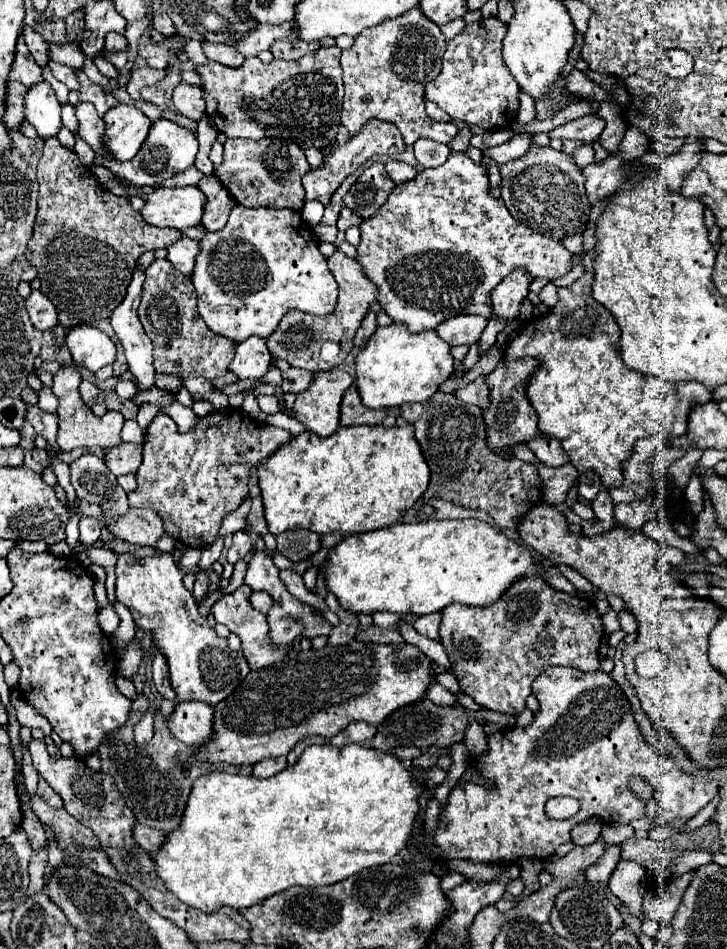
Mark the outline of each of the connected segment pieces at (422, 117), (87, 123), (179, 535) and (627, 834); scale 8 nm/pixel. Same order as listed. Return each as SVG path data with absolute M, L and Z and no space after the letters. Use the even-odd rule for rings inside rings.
M419 5L401 17L387 19L381 25L365 29L365 33L357 35L355 45L341 53L345 83L341 123L349 135L357 135L365 121L375 117L393 121L407 145L413 145L419 137L449 143L455 137L457 127L453 123L439 123L429 119L423 103L425 85L439 75L443 53L445 37L441 29L429 21L425 13L421 13Z
M79 101L75 107L75 117L79 121L79 137L101 157L111 161L113 155L109 155L109 149L105 149L105 123L97 115L97 109L93 103Z
M233 407L211 413L211 419L199 419L197 427L187 433L179 433L175 421L161 411L145 433L143 465L137 471L137 489L129 493L129 505L155 509L175 541L205 549L217 539L223 517L247 497L251 467L289 439L289 431L257 425L245 411L241 415Z
M603 824L601 837L607 844L621 845L626 839L634 836L634 829L629 824Z

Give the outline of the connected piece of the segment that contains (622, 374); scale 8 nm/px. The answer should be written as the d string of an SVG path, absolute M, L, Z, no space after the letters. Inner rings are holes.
M585 273L569 287L559 289L559 301L549 313L541 319L529 319L523 323L523 331L507 347L507 357L537 357L541 359L541 369L535 371L527 385L527 397L539 415L539 431L551 437L557 437L569 455L571 463L579 473L593 469L601 475L603 485L609 489L623 483L621 465L633 455L637 439L669 433L683 435L687 431L689 413L697 405L711 401L711 393L699 383L667 383L657 377L641 375L629 369L619 351L619 325L611 313L593 299L593 273Z

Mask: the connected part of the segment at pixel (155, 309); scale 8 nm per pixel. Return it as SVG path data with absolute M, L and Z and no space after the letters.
M155 259L147 267L147 279L143 283L141 305L139 305L139 321L153 343L153 366L157 373L176 375L181 379L205 377L209 381L223 377L227 373L229 363L233 361L233 353L237 343L227 337L219 337L213 333L201 315L197 313L197 293L193 283L183 273L177 273L167 259Z

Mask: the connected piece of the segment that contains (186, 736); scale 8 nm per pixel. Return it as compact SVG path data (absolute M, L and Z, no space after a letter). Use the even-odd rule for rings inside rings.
M197 701L177 703L169 719L169 729L185 745L205 745L213 737L213 707Z

